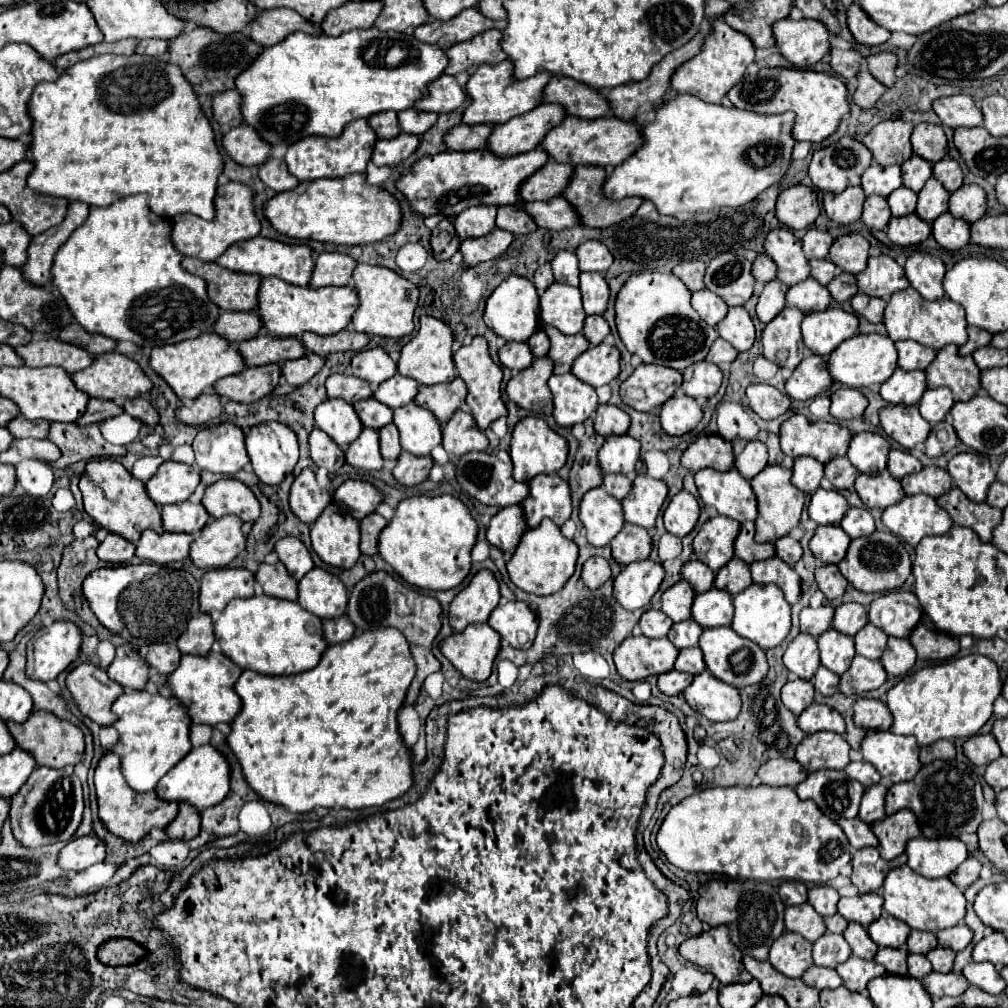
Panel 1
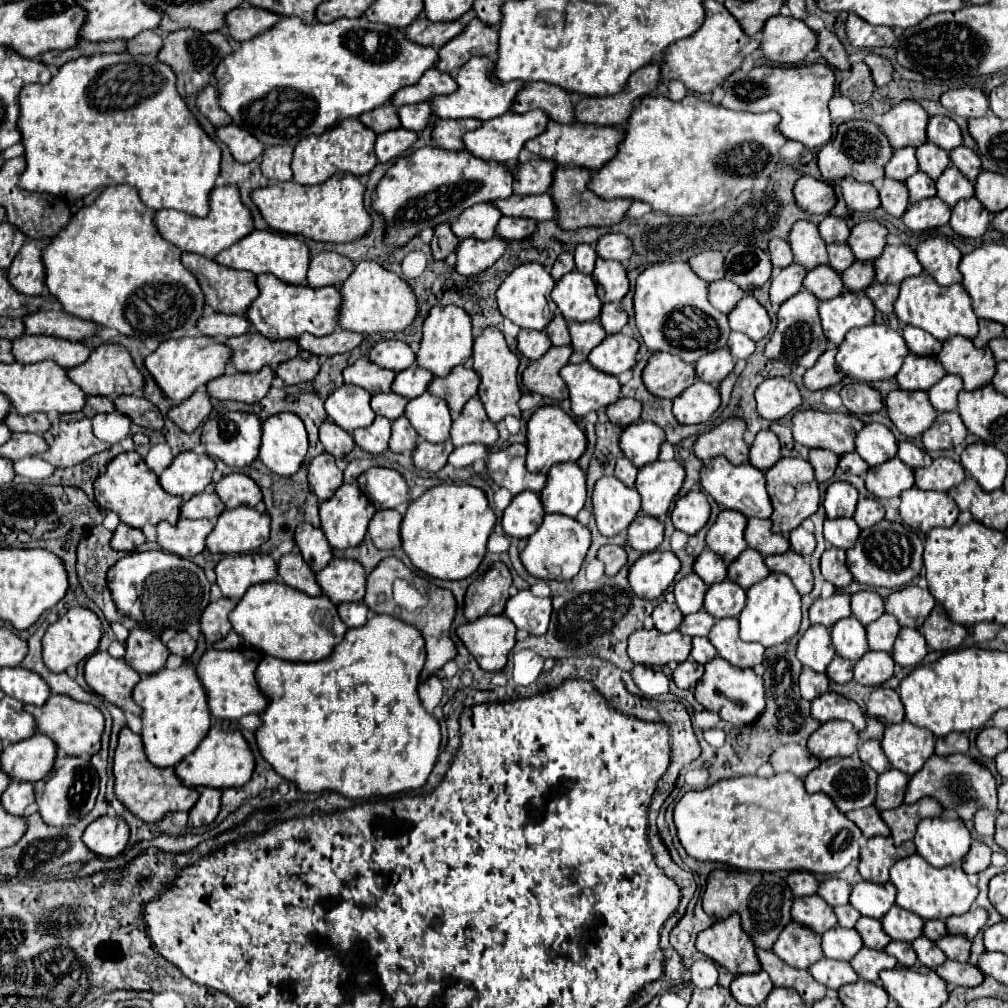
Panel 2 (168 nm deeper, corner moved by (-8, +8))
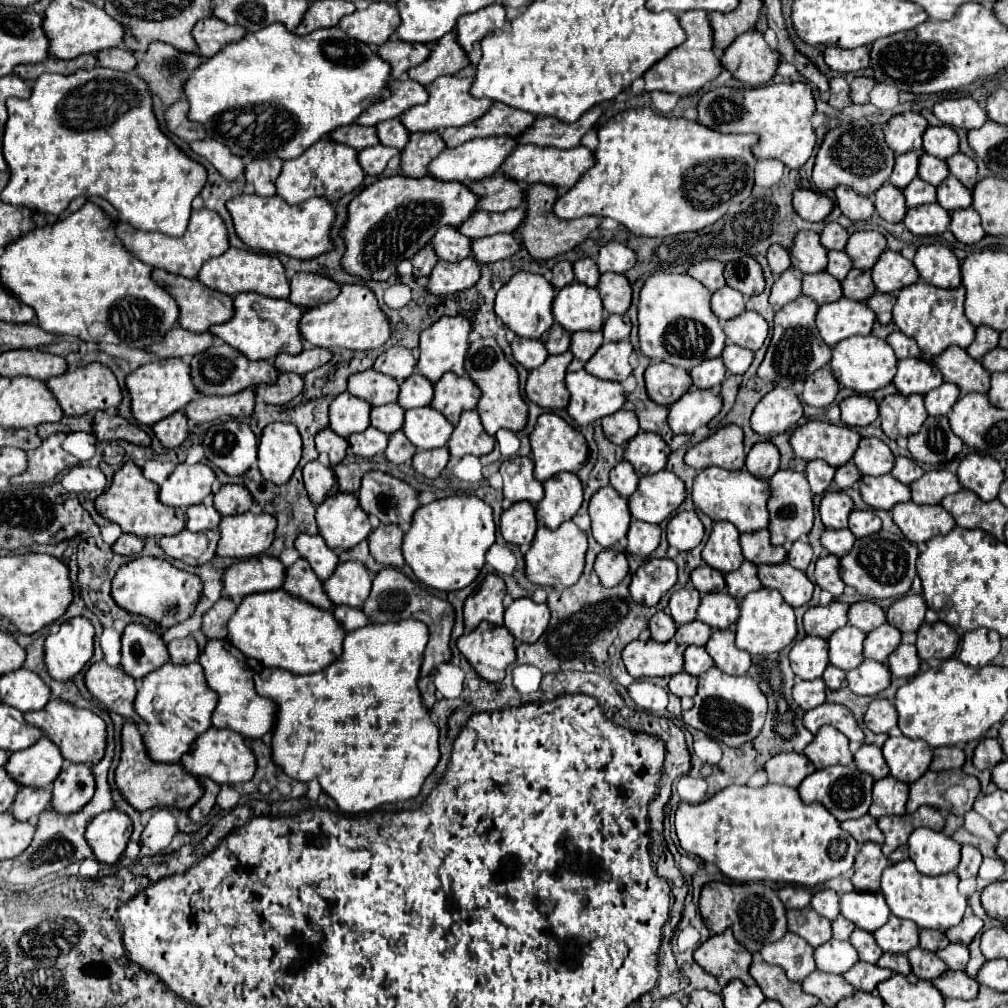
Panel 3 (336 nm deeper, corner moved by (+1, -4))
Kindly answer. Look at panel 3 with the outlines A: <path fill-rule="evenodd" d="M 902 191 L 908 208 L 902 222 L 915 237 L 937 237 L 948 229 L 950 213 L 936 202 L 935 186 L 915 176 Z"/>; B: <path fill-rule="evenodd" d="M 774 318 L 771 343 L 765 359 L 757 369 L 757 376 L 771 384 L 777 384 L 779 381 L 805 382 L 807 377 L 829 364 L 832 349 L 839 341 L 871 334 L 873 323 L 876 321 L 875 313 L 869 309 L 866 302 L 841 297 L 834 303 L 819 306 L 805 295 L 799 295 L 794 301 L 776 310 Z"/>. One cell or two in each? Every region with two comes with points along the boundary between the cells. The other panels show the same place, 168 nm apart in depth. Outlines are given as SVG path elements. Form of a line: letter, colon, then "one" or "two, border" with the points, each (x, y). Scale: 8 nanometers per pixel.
A: two, border (935, 202), (921, 205), (908, 208)
B: two, border (819, 306), (815, 314), (815, 326), (819, 338), (831, 350)

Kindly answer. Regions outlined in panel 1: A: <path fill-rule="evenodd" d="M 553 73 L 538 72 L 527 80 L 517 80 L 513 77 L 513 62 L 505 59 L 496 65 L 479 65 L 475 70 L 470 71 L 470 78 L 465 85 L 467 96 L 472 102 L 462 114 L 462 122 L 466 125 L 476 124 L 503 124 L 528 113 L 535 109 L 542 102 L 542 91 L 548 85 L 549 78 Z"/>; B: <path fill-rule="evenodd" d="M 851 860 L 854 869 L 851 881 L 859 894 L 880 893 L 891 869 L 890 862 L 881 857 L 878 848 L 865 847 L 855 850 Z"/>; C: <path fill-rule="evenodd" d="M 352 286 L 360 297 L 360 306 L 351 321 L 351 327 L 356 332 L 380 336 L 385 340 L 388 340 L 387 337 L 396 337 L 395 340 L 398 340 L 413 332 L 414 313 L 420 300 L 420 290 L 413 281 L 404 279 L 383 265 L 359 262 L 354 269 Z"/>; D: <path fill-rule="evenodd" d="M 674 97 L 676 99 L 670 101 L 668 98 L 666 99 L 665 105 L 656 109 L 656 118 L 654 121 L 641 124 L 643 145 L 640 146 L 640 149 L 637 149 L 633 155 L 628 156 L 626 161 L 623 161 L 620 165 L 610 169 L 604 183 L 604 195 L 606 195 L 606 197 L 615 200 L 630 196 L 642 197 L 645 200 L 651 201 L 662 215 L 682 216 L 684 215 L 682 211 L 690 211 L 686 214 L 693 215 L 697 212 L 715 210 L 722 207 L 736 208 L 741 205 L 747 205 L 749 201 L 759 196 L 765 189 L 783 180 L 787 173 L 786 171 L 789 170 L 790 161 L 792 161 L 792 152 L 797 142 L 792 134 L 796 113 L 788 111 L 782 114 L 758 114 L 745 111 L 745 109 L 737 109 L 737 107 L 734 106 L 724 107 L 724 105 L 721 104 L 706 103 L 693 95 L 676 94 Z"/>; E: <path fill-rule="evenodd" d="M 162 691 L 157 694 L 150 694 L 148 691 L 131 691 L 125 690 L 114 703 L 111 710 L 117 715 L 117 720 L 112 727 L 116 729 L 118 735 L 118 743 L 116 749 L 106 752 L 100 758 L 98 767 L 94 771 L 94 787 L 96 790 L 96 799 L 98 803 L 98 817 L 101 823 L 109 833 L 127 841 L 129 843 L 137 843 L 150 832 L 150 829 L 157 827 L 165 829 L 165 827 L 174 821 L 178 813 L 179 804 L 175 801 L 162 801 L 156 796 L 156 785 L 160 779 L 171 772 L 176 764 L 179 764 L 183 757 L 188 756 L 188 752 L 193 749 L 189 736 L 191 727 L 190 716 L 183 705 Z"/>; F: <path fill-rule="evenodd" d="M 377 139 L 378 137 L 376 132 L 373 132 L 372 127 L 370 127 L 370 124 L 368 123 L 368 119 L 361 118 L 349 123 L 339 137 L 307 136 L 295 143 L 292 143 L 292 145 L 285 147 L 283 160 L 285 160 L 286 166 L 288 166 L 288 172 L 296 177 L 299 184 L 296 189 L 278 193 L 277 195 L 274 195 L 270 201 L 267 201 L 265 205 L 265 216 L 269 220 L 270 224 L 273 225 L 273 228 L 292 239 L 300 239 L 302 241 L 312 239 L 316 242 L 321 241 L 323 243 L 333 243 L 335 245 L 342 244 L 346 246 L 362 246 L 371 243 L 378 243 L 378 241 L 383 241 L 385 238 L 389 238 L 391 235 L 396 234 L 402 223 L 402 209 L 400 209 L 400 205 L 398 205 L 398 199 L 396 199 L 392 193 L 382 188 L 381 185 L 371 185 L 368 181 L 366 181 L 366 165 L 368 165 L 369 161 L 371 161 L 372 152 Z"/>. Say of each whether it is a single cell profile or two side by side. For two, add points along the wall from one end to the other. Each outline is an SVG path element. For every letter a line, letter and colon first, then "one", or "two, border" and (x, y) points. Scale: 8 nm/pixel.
A: one
B: one
C: one
D: one
E: two, border (115, 749), (119, 757), (121, 774), (125, 782), (136, 792), (154, 791)
F: two, border (364, 172), (361, 171), (339, 177), (321, 177), (299, 182)

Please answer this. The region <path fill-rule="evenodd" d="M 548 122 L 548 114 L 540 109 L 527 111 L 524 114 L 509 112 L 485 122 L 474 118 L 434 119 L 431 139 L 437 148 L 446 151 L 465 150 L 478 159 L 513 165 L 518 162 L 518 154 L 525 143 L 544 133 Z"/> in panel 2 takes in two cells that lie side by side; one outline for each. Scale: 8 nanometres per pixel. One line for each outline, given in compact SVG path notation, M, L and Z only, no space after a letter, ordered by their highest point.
M540 109L527 111L524 114L509 112L500 117L493 117L493 119L482 122L479 129L468 131L463 135L464 150L478 159L513 165L518 162L518 154L525 143L544 133L548 122L548 114Z
M474 118L434 119L431 139L437 148L446 151L464 150L463 135L468 131L479 129L482 122Z

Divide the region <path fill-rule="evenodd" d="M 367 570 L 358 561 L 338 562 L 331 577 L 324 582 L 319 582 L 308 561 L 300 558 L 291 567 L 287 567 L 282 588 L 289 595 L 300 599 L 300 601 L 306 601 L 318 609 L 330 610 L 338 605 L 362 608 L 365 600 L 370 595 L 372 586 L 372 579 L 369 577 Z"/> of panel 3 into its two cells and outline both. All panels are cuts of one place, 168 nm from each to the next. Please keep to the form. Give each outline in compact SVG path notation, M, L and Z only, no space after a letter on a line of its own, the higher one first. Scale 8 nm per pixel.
M297 559L291 567L287 567L282 588L289 595L318 609L333 609L330 597L323 592L322 582L306 559Z
M358 561L338 562L331 577L322 582L323 592L330 597L333 607L362 608L372 586L367 570Z

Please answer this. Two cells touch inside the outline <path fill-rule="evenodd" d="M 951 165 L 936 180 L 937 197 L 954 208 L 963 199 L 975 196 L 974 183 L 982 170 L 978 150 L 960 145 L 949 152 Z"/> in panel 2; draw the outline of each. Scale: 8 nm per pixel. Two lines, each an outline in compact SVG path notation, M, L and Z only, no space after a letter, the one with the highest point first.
M960 145L956 149L952 149L949 154L951 165L955 165L974 184L978 174L983 171L978 150L974 151L965 145Z
M950 165L936 180L937 197L954 208L963 199L975 196L974 184L955 165Z

